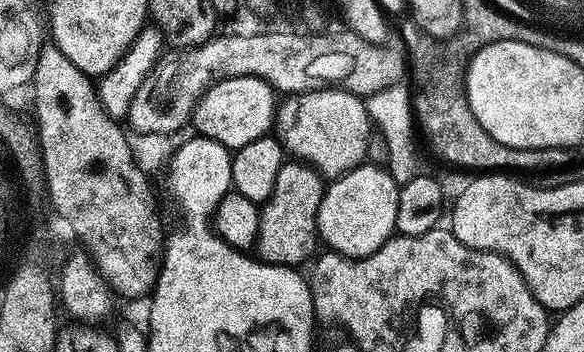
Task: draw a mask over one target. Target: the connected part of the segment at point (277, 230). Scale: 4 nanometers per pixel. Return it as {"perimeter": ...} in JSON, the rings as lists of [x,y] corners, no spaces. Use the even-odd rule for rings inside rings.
{"perimeter":[[[303,160],[283,161],[280,173],[276,175],[276,184],[272,188],[270,199],[260,206],[260,228],[256,254],[263,262],[271,262],[273,266],[301,267],[301,262],[309,263],[315,257],[320,246],[318,236],[318,209],[322,203],[324,179],[310,163]]]}

